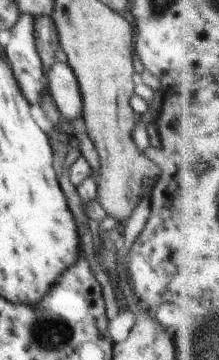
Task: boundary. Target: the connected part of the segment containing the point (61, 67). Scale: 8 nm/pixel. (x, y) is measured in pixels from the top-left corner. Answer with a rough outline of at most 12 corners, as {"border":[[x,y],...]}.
{"border":[[68,64],[45,72],[45,85],[62,119],[82,117],[78,80]]}

